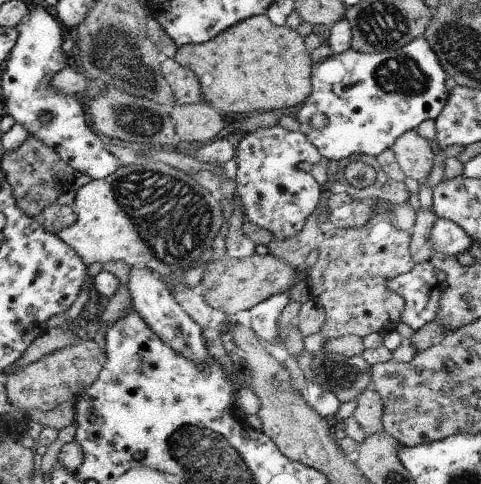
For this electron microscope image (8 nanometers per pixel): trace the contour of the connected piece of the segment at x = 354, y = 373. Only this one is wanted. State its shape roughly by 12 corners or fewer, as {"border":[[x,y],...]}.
{"border":[[312,355],[313,383],[340,403],[370,387],[359,355]]}

